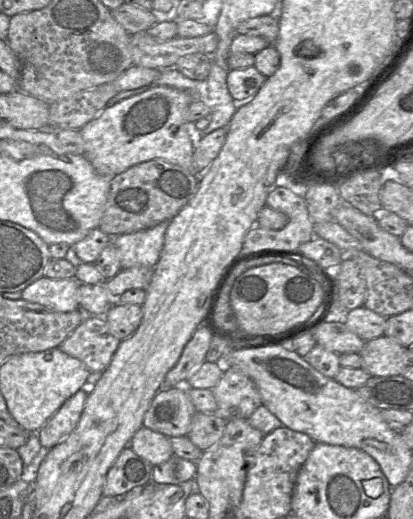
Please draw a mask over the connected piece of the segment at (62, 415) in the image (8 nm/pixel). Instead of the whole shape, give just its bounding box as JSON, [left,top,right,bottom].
[36,390,87,450]

